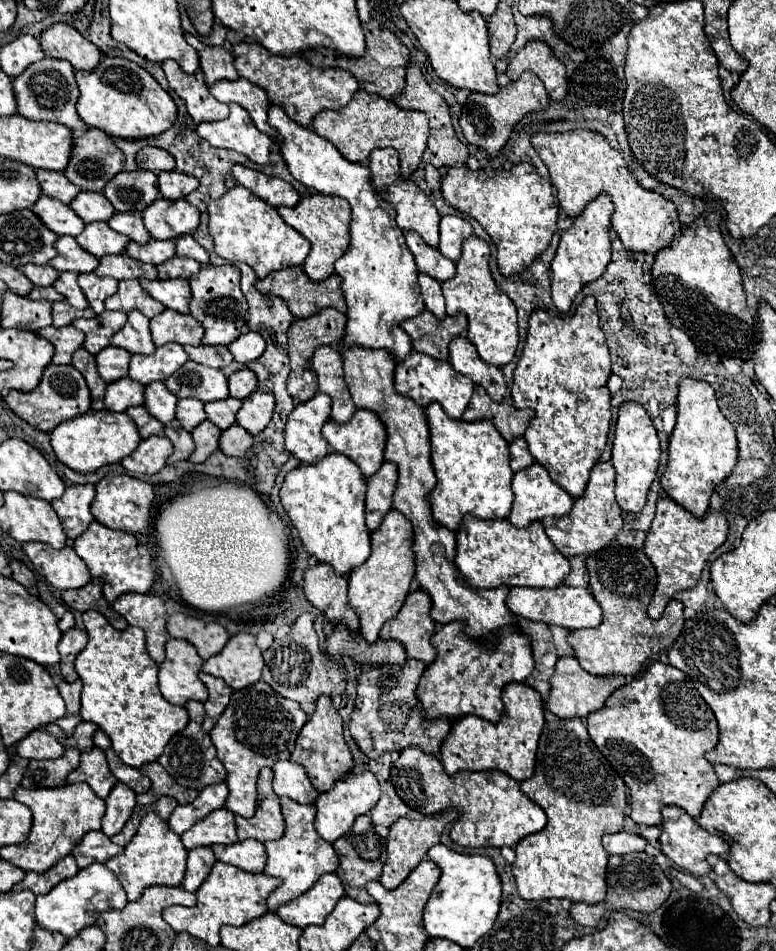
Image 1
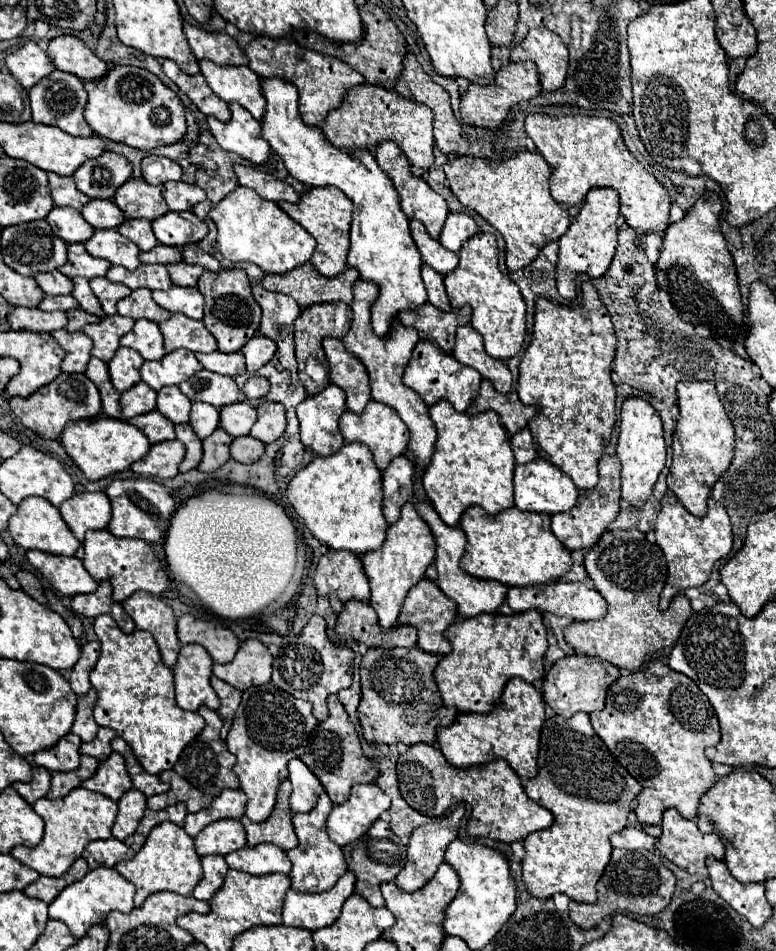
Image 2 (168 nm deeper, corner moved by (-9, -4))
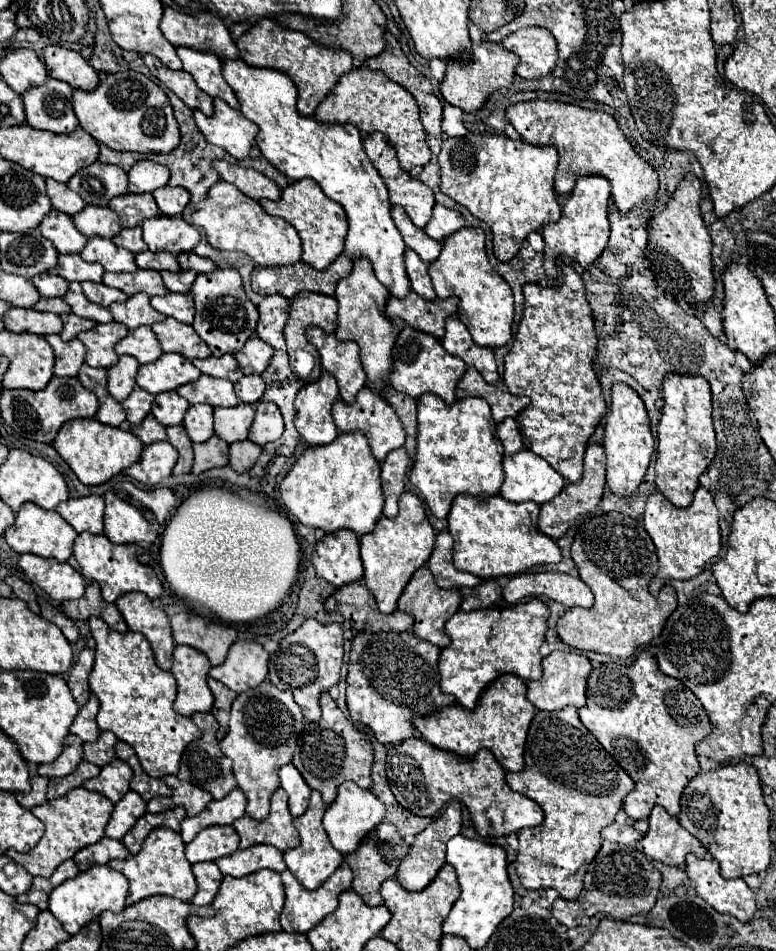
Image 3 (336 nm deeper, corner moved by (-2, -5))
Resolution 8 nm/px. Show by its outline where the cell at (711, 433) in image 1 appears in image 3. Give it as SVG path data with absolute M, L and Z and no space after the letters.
M669 373L663 379L663 415L657 427L657 489L675 505L689 507L699 487L699 477L711 465L717 445L711 407L711 389L705 377L683 377Z

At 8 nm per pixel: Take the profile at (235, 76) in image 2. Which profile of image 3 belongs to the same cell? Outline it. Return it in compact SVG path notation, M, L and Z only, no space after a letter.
M177 47L177 55L183 61L183 69L189 71L195 79L195 83L211 97L221 97L229 103L229 107L239 109L237 95L231 91L229 83L223 77L221 59L217 59L213 53L201 53L185 47Z

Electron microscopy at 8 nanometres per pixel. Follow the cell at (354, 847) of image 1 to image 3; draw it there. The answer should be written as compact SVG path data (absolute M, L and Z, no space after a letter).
M379 823L375 829L371 829L365 839L359 843L357 851L347 853L345 855L345 863L351 867L353 871L353 891L367 903L367 905L381 905L383 899L379 895L379 885L385 879L393 879L397 873L397 867L401 863L401 859L407 855L409 845L405 845L405 841L399 837L397 829L389 823Z

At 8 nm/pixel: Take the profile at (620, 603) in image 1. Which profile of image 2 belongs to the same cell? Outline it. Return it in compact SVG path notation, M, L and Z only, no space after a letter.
M608 530L584 554L584 566L594 580L594 588L604 594L608 614L602 620L572 622L564 628L566 642L578 650L578 654L598 656L618 668L634 672L640 670L646 654L676 644L692 612L690 600L678 594L666 612L658 610L658 596L666 582L666 560L660 546L648 540L648 534L640 530Z

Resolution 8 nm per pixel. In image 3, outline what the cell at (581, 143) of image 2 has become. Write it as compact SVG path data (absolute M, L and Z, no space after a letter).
M531 101L509 105L507 117L523 141L539 147L553 145L557 149L559 165L555 175L555 193L569 195L575 189L579 177L599 175L609 179L613 203L621 213L629 213L637 205L657 197L659 179L655 169L635 153L617 121L609 113L589 111L577 105L555 101Z

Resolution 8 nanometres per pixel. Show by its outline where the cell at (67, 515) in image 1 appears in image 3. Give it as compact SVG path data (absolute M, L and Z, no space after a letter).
M89 495L67 499L65 503L57 505L55 509L77 533L103 533L103 497Z

